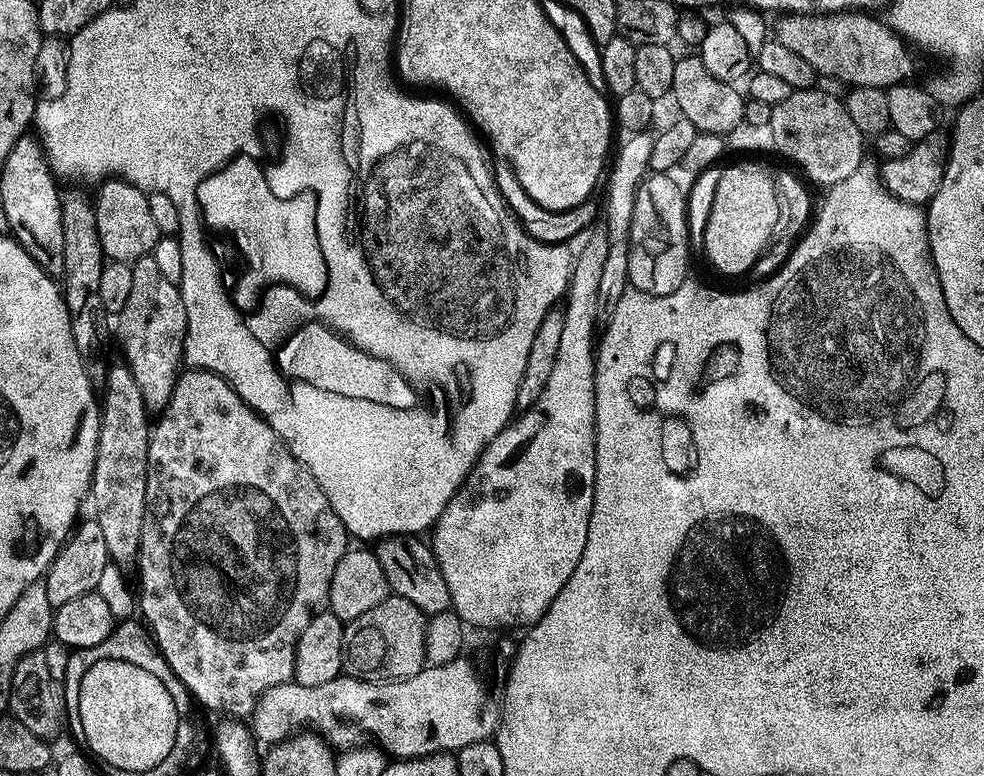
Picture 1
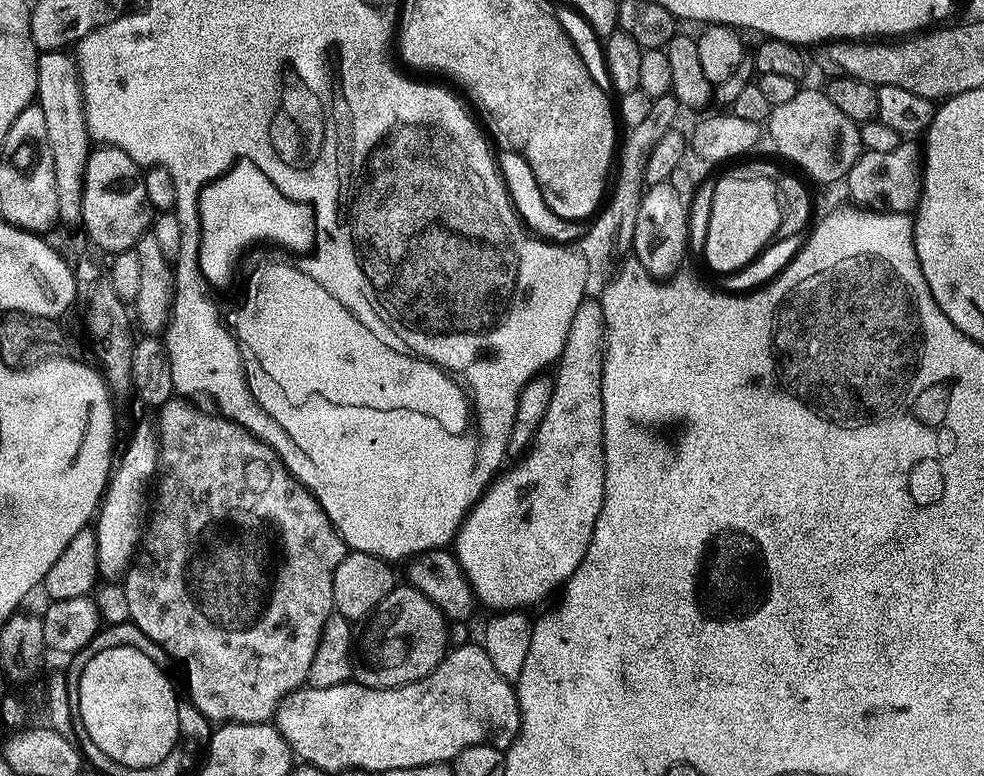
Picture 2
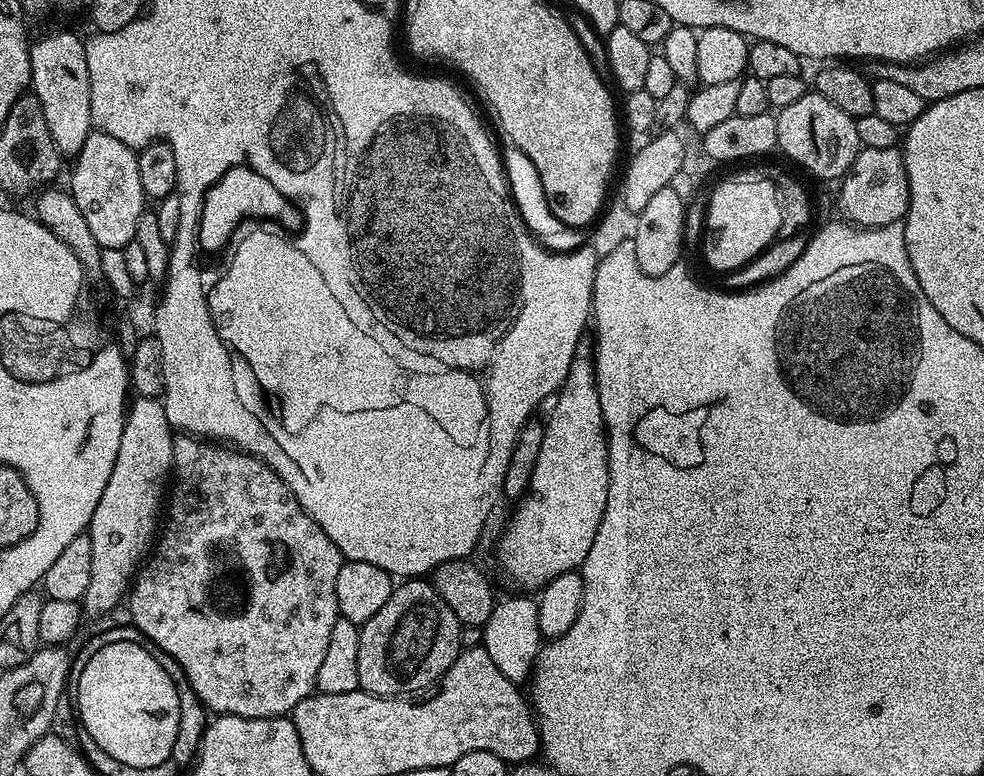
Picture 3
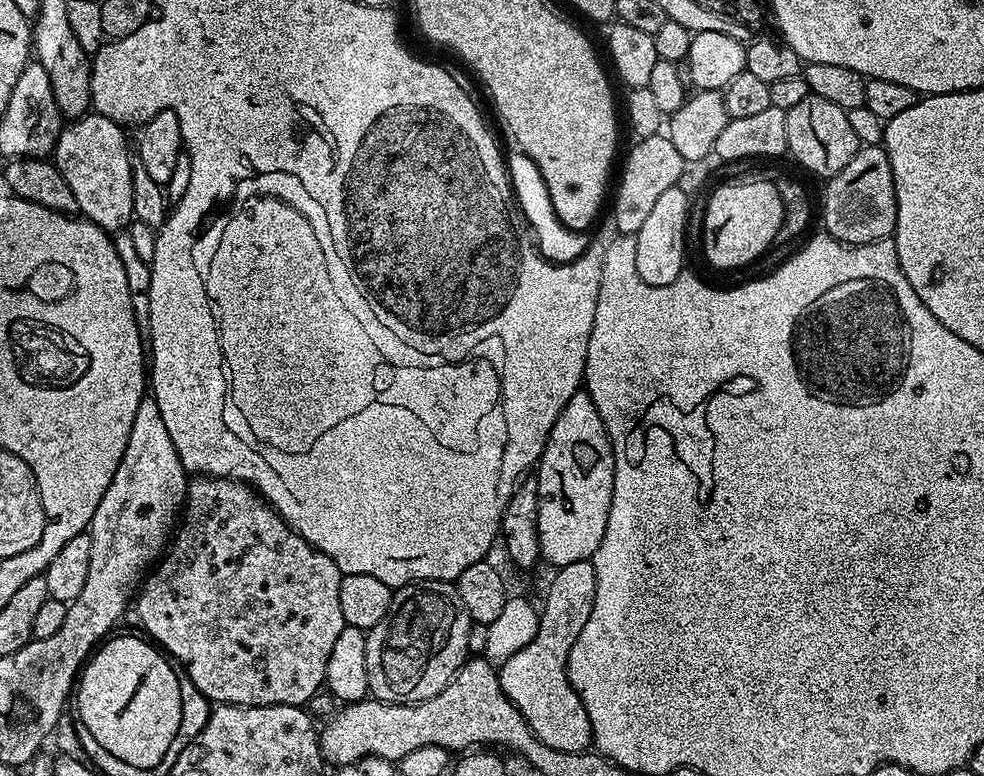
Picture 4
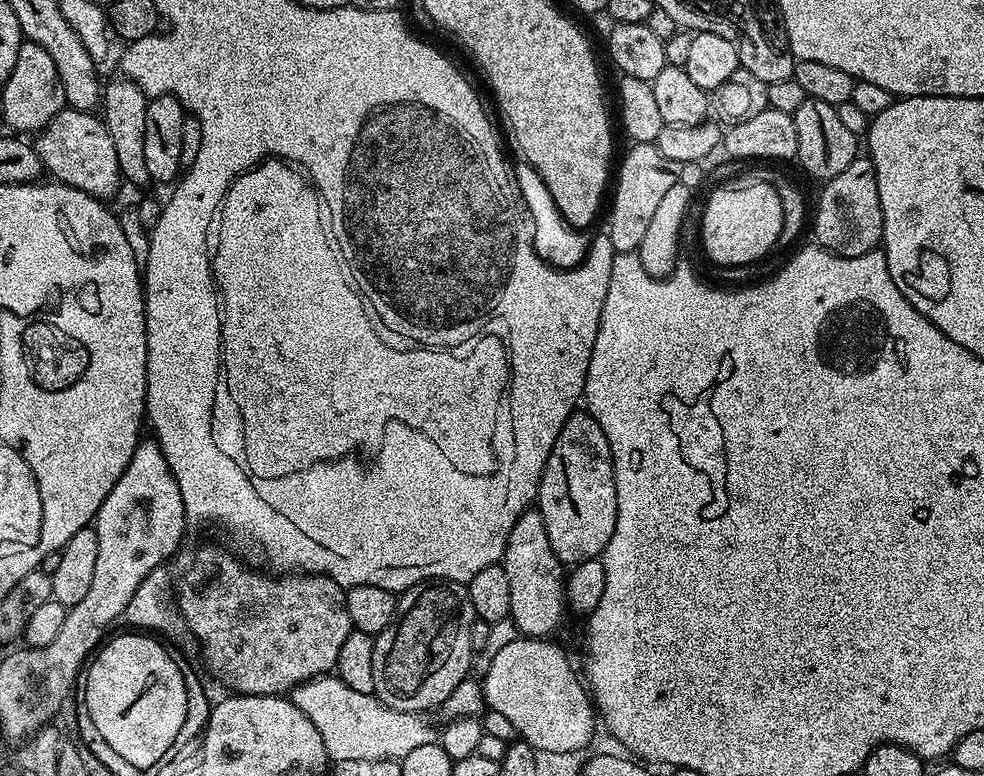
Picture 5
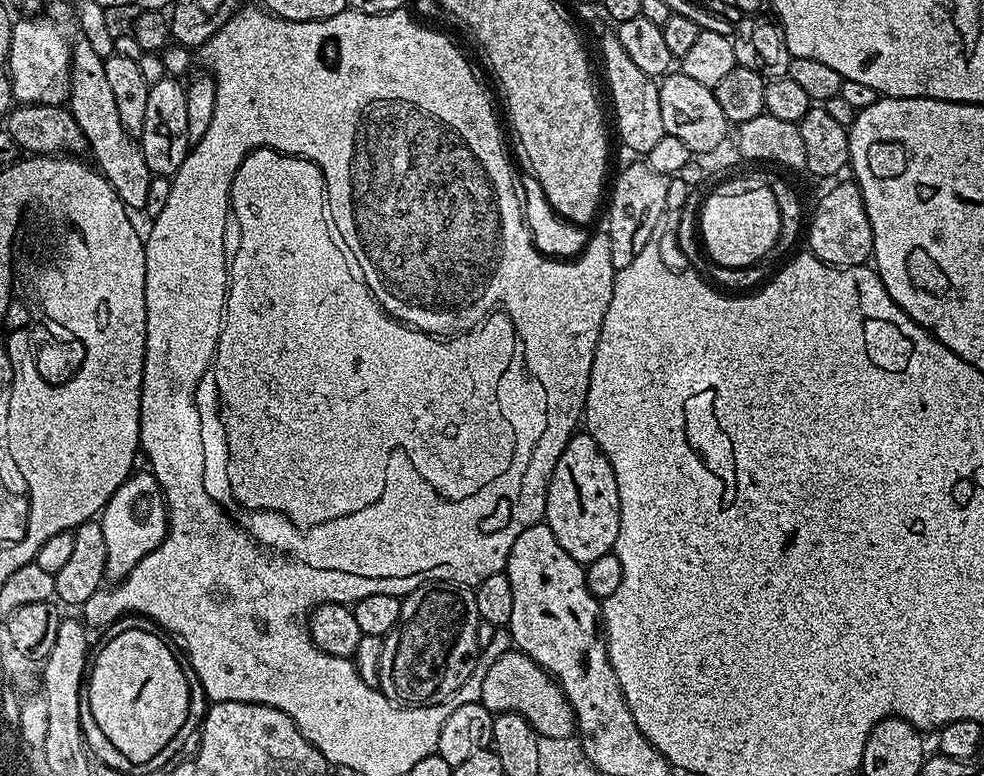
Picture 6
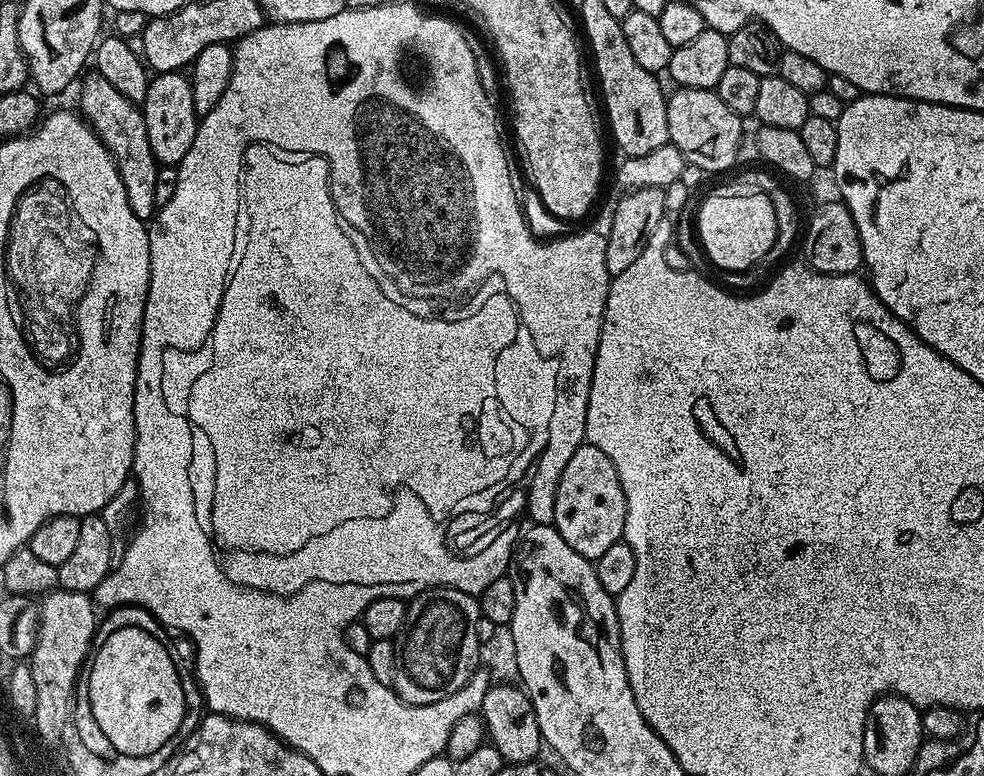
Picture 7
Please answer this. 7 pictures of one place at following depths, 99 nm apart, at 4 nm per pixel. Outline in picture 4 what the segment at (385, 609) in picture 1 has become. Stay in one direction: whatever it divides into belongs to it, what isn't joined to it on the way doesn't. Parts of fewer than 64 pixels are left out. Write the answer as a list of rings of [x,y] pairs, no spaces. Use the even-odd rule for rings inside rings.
[[[417,580],[404,585],[403,588],[395,589],[390,602],[390,610],[386,610],[386,618],[382,618],[382,622],[378,622],[378,626],[367,629],[366,632],[366,682],[369,693],[375,699],[383,700],[385,704],[421,704],[423,700],[434,698],[434,694],[441,692],[456,677],[457,670],[464,665],[465,660],[469,659],[470,653],[467,643],[470,639],[473,623],[466,606],[462,606],[460,589],[455,583],[447,580]]]

